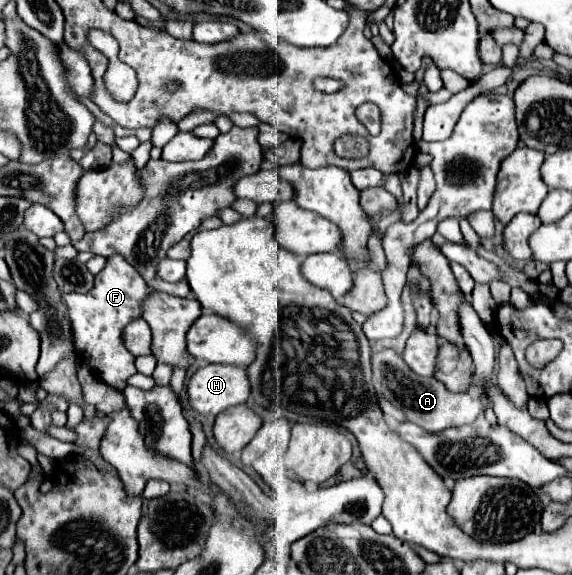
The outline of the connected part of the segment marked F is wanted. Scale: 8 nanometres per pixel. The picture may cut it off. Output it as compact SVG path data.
M116 254L106 260L106 266L94 276L94 288L80 294L70 292L62 294L64 306L68 306L68 320L72 322L74 348L78 358L84 362L104 384L124 390L126 380L136 374L135 357L126 349L122 342L122 330L134 318L142 314L142 300L152 290L140 278L140 274L124 260L122 254Z

